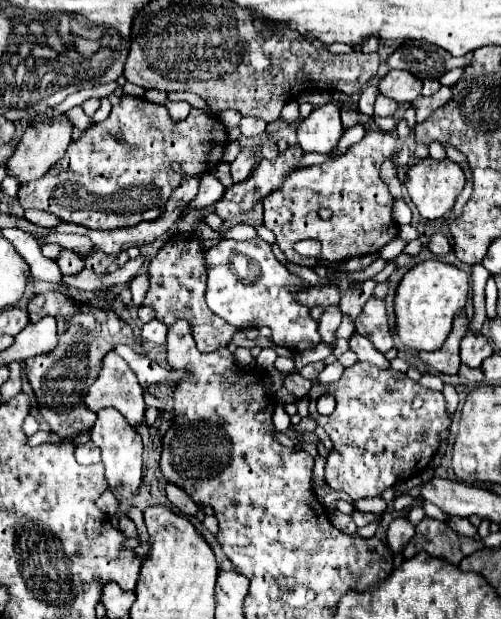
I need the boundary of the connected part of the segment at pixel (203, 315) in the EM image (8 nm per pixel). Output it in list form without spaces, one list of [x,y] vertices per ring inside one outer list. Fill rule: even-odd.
[[[185,209],[185,215],[179,221],[173,237],[149,261],[147,275],[151,285],[143,303],[153,307],[157,319],[167,327],[179,319],[189,321],[193,337],[197,341],[197,349],[203,353],[211,353],[217,349],[225,349],[231,343],[237,329],[233,329],[233,325],[211,313],[211,309],[205,305],[205,247],[203,241],[195,235],[195,229],[201,223],[205,223],[203,209]]]

